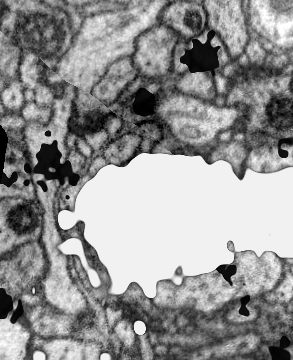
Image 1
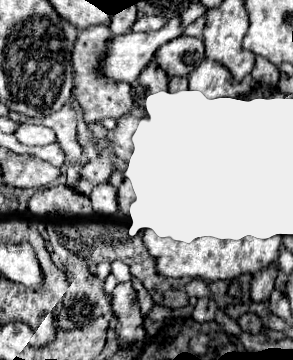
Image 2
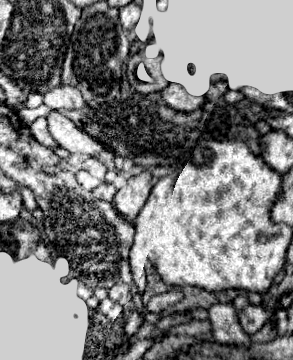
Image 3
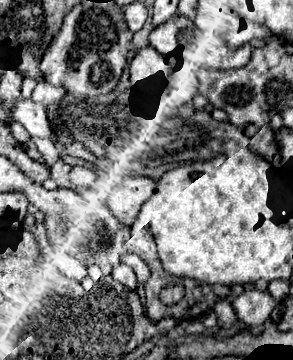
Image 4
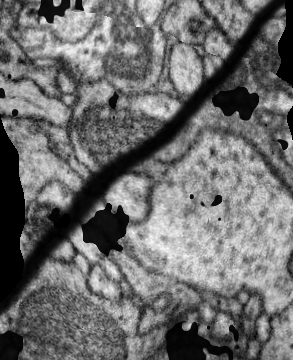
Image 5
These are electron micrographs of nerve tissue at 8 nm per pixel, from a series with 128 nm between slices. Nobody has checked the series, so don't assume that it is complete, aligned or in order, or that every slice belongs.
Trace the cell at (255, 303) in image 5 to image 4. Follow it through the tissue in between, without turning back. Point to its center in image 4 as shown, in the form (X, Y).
(255, 306)

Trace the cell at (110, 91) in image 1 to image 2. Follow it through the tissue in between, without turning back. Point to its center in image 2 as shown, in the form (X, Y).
(99, 99)

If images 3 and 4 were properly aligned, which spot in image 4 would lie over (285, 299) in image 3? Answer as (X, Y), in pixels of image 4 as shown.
(289, 291)

